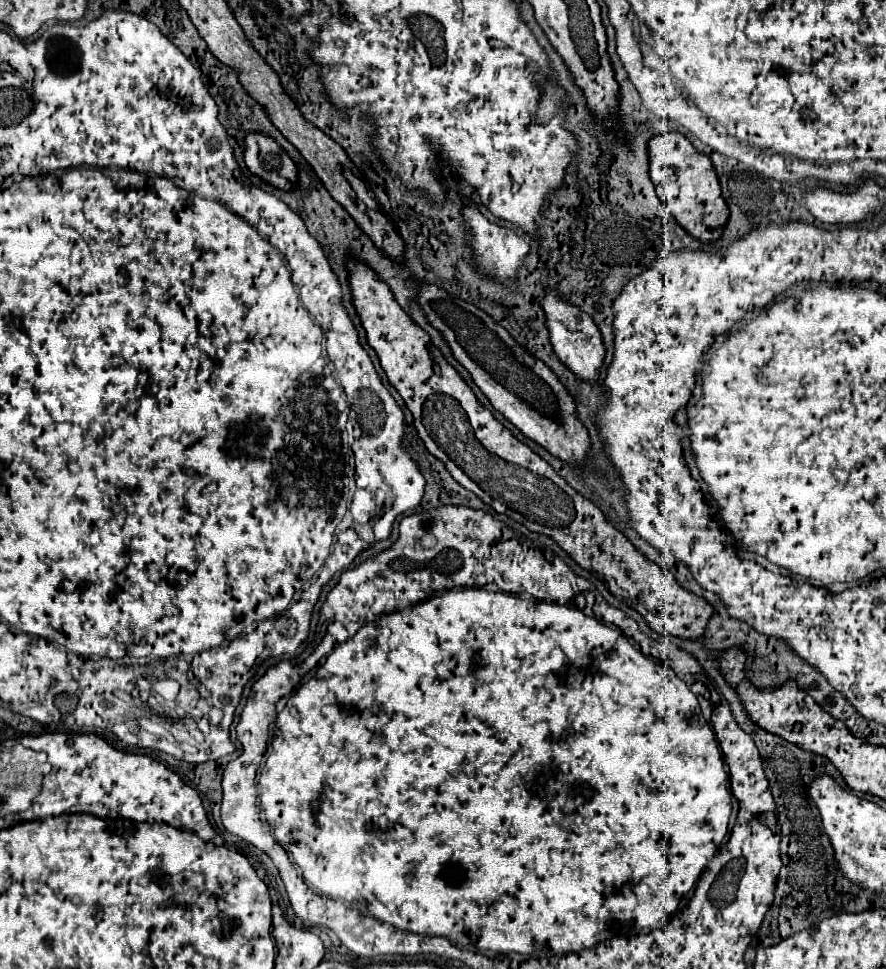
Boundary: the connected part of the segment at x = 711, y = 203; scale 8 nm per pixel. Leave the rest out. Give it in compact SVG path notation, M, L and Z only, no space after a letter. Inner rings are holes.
M665 133L649 141L649 159L649 171L655 191L671 209L671 215L677 219L677 223L701 243L719 241L729 219L729 209L721 197L721 187L709 157L697 153L681 133Z

